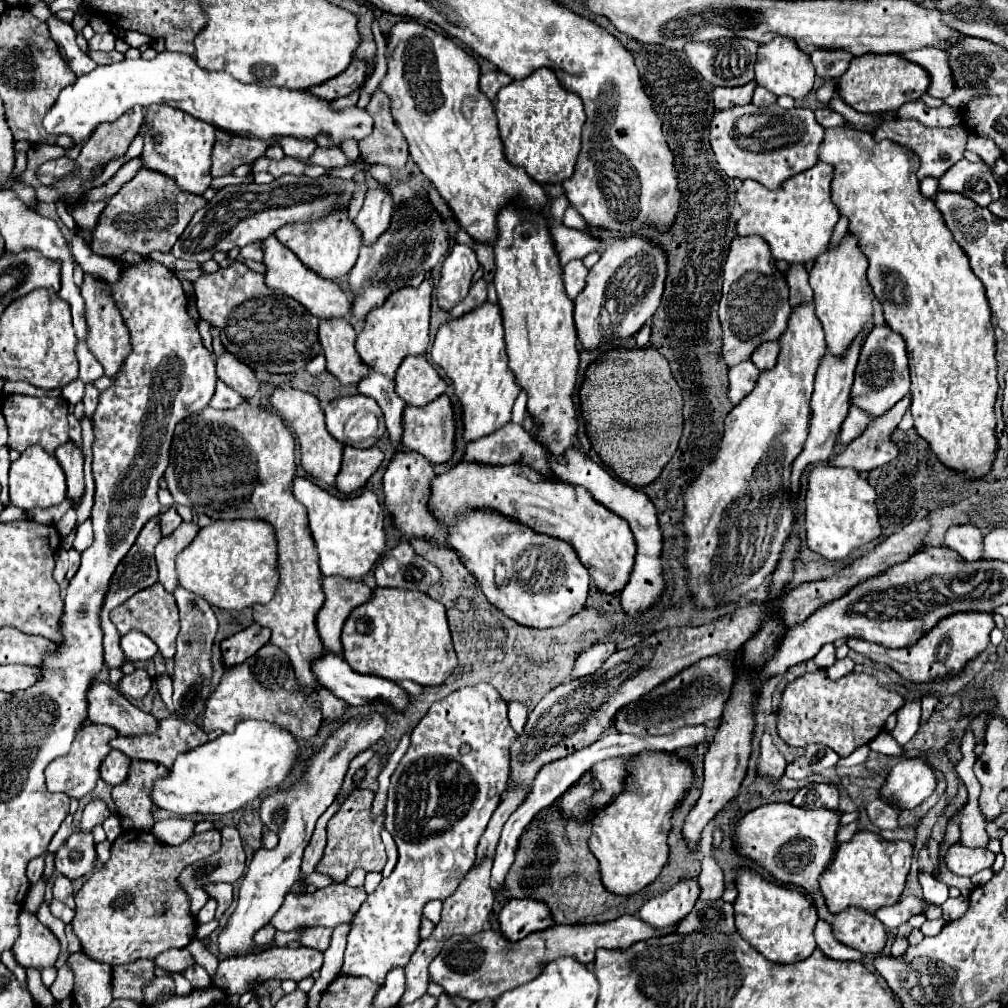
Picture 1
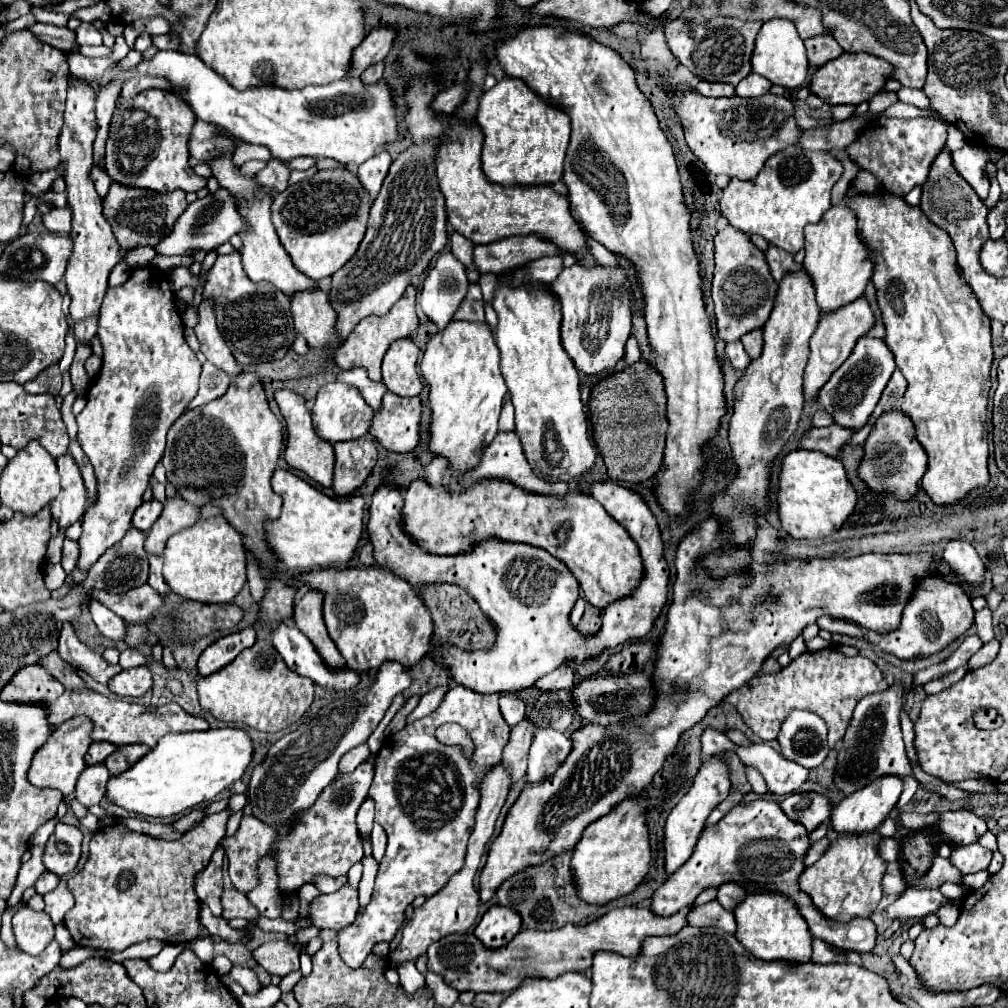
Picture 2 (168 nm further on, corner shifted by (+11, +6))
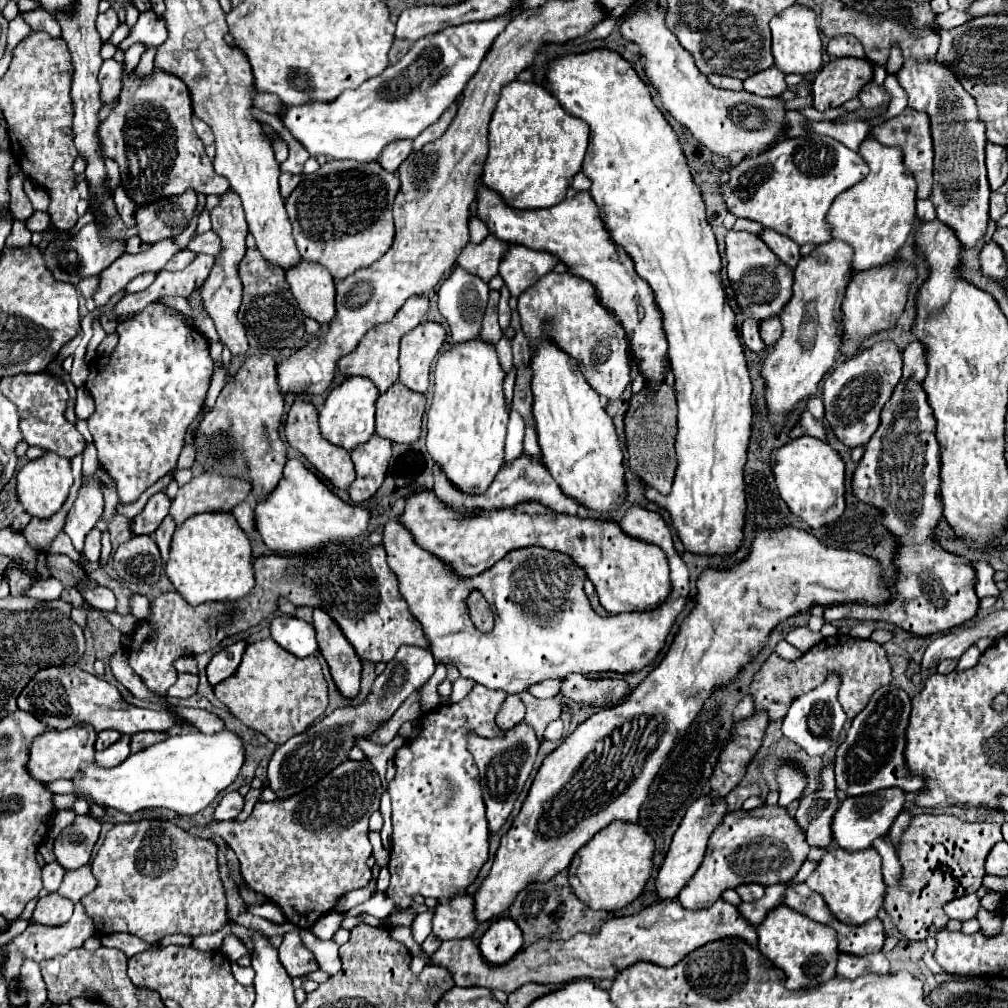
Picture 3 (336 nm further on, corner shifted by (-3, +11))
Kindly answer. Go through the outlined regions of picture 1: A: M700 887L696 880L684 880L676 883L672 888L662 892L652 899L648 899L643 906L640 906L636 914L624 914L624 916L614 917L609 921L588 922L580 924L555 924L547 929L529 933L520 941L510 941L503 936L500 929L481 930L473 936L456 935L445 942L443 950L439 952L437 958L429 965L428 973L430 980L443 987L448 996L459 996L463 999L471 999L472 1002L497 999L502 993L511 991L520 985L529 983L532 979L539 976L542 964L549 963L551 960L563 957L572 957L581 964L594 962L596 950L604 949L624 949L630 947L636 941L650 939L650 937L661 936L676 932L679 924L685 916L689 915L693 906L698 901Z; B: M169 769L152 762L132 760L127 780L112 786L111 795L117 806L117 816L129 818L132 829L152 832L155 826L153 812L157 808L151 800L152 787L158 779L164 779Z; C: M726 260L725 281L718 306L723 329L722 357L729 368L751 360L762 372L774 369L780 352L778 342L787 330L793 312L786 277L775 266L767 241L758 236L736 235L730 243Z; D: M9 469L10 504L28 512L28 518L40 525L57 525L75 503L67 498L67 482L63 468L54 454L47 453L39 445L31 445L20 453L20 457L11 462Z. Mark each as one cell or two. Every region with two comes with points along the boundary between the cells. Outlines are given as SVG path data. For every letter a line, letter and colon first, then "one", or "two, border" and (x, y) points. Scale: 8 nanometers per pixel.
A: two, border (635, 915), (644, 922), (659, 929), (676, 924)
B: one
C: two, border (778, 341), (766, 340), (753, 352), (750, 359)
D: two, border (66, 498), (57, 504), (48, 507), (31, 508), (27, 511)

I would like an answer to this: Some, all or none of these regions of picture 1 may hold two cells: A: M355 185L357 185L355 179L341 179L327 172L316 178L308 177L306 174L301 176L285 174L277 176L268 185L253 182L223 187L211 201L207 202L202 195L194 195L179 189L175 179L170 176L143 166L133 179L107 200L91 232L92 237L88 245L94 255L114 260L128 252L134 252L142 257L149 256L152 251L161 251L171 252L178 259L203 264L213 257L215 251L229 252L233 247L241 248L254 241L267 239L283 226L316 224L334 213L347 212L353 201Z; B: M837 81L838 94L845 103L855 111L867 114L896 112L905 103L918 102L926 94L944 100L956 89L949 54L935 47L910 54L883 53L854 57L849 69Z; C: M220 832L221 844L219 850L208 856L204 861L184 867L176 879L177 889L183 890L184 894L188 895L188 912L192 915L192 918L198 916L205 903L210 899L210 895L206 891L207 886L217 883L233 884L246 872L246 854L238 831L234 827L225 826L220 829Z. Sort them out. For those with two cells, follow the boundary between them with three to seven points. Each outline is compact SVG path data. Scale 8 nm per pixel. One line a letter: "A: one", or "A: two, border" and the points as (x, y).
A: two, border (207, 202), (205, 206), (199, 208), (192, 215), (170, 251)
B: two, border (901, 56), (912, 62), (917, 62), (925, 69), (930, 77), (928, 93)
C: one

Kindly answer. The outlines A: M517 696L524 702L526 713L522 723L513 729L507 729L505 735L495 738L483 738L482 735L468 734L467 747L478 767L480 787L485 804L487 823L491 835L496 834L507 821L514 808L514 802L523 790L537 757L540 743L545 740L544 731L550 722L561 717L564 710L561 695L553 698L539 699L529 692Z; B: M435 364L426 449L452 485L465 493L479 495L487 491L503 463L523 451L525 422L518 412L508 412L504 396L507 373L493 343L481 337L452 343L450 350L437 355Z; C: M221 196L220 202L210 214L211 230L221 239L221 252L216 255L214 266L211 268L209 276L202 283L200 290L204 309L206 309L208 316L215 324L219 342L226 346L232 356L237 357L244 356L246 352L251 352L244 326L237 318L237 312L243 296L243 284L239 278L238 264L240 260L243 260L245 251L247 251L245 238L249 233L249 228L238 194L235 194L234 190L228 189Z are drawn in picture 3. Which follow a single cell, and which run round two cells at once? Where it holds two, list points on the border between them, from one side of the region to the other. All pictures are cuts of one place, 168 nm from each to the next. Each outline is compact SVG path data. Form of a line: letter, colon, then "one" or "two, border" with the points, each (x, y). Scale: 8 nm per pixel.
A: two, border (523, 720), (533, 730), (539, 743)
B: two, border (509, 413), (504, 438), (504, 459), (506, 461)
C: one

